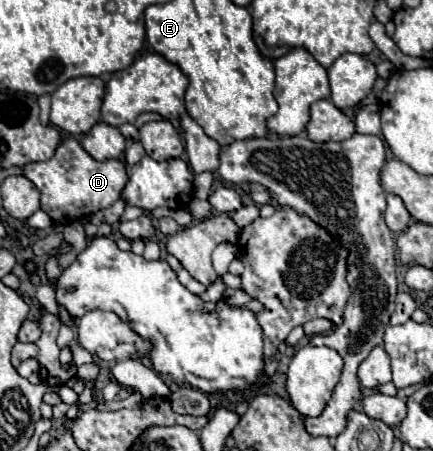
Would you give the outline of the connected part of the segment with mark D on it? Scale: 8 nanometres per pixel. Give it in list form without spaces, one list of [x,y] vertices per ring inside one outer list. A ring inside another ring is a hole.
[[[67,138],[57,148],[57,154],[45,162],[31,162],[23,168],[25,176],[41,192],[41,210],[51,216],[51,220],[63,224],[71,220],[87,220],[91,214],[109,208],[121,198],[121,192],[127,184],[125,164],[119,160],[97,162],[93,160],[77,140]]]

